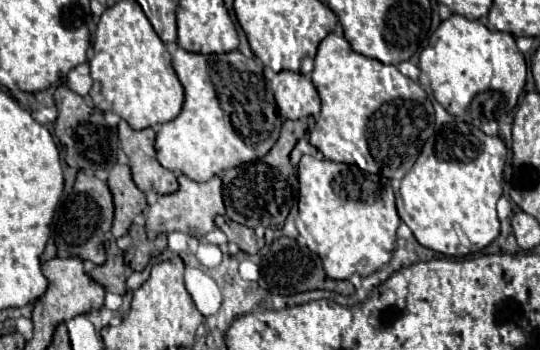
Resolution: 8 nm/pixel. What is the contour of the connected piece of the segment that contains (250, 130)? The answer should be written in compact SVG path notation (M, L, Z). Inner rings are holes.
M179 46L177 62L173 54L173 68L185 88L185 104L181 114L171 122L161 124L161 130L157 132L155 150L163 168L183 172L195 182L207 182L209 178L219 176L229 168L263 158L273 148L281 130L281 120L275 108L243 108L247 112L245 124L243 118L241 124L229 124L209 76L207 56L187 52Z

